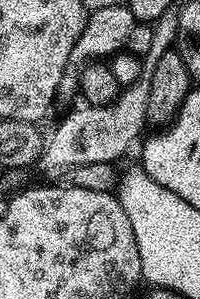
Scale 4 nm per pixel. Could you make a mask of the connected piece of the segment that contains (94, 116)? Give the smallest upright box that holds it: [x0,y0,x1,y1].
[36,70,153,182]

